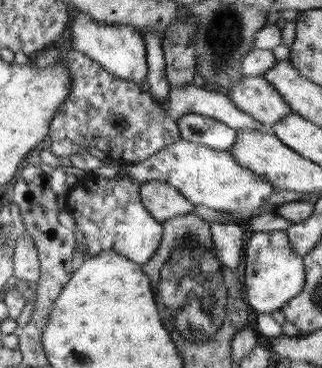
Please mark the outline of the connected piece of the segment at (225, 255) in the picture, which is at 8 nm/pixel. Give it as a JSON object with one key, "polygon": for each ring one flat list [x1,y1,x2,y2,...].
{"polygon":[[233,219,224,223,212,221,208,222,208,225,216,247,216,257,224,263,224,266,236,272,244,254,248,234,246,226]]}

